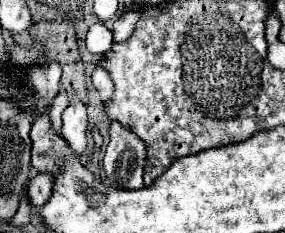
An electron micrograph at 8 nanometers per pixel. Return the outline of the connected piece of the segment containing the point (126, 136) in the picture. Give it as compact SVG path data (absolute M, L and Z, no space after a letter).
M114 120L110 126L110 142L104 154L104 170L110 184L114 188L124 190L142 188L144 164L146 164L144 142Z

